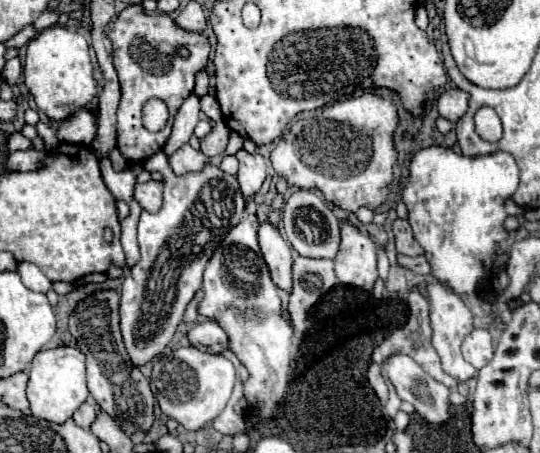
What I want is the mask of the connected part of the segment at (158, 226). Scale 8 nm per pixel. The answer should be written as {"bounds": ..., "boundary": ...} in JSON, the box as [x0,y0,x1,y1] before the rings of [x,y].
{"bounds":[120,150,244,368],"boundary":[[[160,150],[144,162],[144,170],[158,170],[166,180],[166,188],[164,204],[158,214],[142,210],[138,222],[142,256],[130,268],[122,284],[120,328],[126,352],[138,368],[158,358],[172,342],[188,302],[202,286],[202,272],[218,246],[216,242],[220,242],[244,214],[244,196],[236,176],[222,172],[218,166],[206,166],[202,172],[176,176],[166,164],[166,154]]]}

